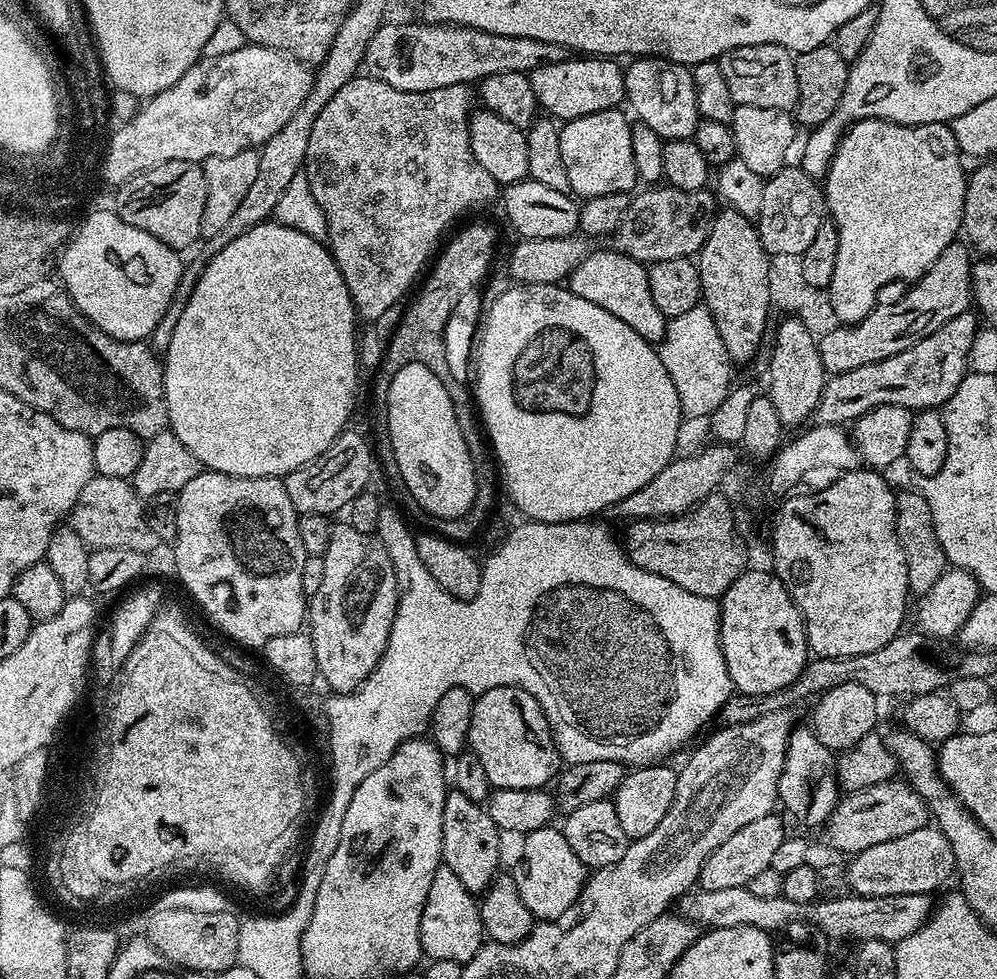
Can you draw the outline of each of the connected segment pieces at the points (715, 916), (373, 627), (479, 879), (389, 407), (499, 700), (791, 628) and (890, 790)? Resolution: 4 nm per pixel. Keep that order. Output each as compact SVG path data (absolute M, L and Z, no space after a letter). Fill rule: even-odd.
M748 887L734 890L706 890L700 888L684 893L678 901L679 915L704 930L729 928L730 926L758 926L772 934L783 930L796 920L806 920L818 926L829 941L881 940L893 946L901 940L910 938L928 920L934 911L933 897L922 894L897 894L890 897L864 897L849 894L846 898L833 900L817 899L811 904L790 902L790 898L778 895L774 898L758 898L750 894ZM776 928L776 929L775 929Z
M347 522L341 524L341 528L333 527L330 546L326 546L323 554L322 586L318 586L318 594L310 597L306 608L306 624L314 642L319 679L325 680L336 694L356 691L356 687L378 666L388 645L390 626L394 626L400 597L394 566L380 539L371 532L354 530Z
M449 791L442 810L442 864L458 874L466 890L482 894L496 879L501 871L500 839L500 828L494 826L494 818L490 818L484 804L474 803L461 792Z
M415 365L405 366L404 372L399 372L390 384L385 412L388 415L388 440L392 443L389 444L390 450L398 462L407 495L412 495L417 506L436 516L437 521L461 519L476 500L476 467L470 458L466 438L462 438L462 430L454 414L454 402L442 377L434 374L434 370L423 372Z
M498 686L475 697L467 747L478 754L493 789L544 788L557 779L562 768L552 727L538 702L524 688Z
M754 568L741 574L718 600L722 654L726 658L726 670L732 679L732 687L741 696L765 696L790 686L794 678L802 674L810 659L804 619L798 606L793 602L792 595L778 579L775 571L763 572L760 568Z
M893 778L866 790L849 792L837 801L826 825L832 847L855 856L862 851L906 836L927 827L930 822L929 808L924 799L904 780Z

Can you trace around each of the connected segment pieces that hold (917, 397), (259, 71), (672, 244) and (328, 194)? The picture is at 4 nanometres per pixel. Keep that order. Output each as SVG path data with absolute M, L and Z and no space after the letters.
M975 311L963 312L958 314L958 318L950 318L950 322L946 322L946 326L938 326L938 330L934 330L934 334L922 338L922 342L914 342L914 346L910 346L882 362L870 362L866 366L858 366L858 370L846 370L837 376L829 375L824 381L822 398L818 398L818 406L814 413L815 423L848 426L860 416L883 404L902 406L913 410L939 409L954 395L962 378L970 371L968 355L978 331L976 320L978 321L978 316Z
M247 43L230 54L203 57L190 66L174 86L145 99L136 117L120 124L117 132L111 133L103 154L102 174L104 172L112 186L119 186L166 162L203 162L211 156L238 154L238 150L247 148L259 149L293 117L298 106L305 101L306 94L310 93L313 77L313 69L294 59L289 52L261 44Z
M652 186L644 191L648 192L637 191L629 199L626 214L614 233L615 251L639 260L645 266L666 258L695 257L706 242L712 218L718 211L717 197L708 188L691 192L671 186Z
M362 74L344 84L336 96L331 98L330 102L322 108L322 112L318 114L318 118L312 126L310 138L308 138L302 175L308 179L310 194L314 194L314 202L318 202L318 206L322 206L322 214L326 218L326 226L328 227L327 247L336 260L338 270L348 287L352 305L356 307L356 315L361 321L373 322L380 319L390 306L401 303L404 300L403 296L409 295L408 287L412 283L414 283L413 285L417 283L418 277L425 271L429 261L433 259L438 245L445 239L444 231L455 222L456 216L470 211L471 208L478 207L479 204L490 203L495 196L497 199L498 185L496 180L490 178L490 174L486 174L486 170L482 170L482 166L478 166L478 158L474 158L474 150L470 150L468 117L471 116L474 106L472 100L474 104L474 94L469 85L459 84L458 86L443 87L440 90L406 92L398 91L387 85L386 82Z

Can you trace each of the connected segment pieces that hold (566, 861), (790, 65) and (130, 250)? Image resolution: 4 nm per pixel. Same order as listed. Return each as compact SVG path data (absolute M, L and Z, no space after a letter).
M559 827L539 828L527 833L523 840L521 860L514 869L518 894L522 902L526 902L526 910L530 910L537 921L559 920L582 894L584 881L590 875L589 869L584 867L582 858L578 858L574 850L570 850L570 842L566 842Z
M755 44L733 48L718 60L729 86L730 96L737 105L761 106L767 109L793 111L798 100L795 57L777 44Z
M115 211L92 212L84 221L79 221L74 235L63 245L58 256L59 283L76 309L89 320L95 328L100 328L116 340L147 341L158 320L166 311L170 298L178 287L184 264L177 249L158 242L146 230L138 230L117 216Z

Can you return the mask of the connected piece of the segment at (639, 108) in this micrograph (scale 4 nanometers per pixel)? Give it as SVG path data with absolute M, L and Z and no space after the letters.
M642 56L629 64L632 65L624 68L624 94L627 107L636 111L635 119L650 126L650 130L654 130L654 134L661 136L665 142L693 139L702 117L691 67L665 60L662 56Z

